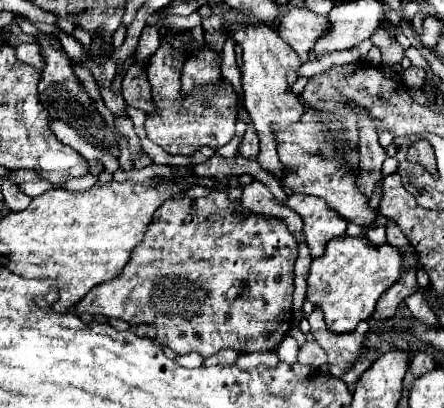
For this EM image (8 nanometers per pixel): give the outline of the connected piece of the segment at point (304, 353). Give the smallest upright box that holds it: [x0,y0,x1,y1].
[297,341,327,367]

